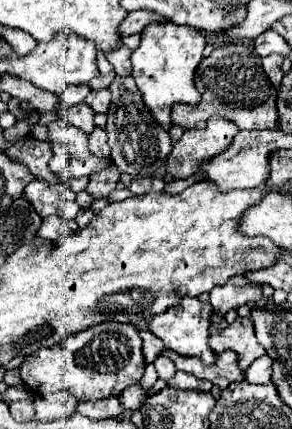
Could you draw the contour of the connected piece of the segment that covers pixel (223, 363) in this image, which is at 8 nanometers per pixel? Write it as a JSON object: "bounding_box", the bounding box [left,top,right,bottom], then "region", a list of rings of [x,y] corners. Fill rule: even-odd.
{"bounding_box":[212,350,246,388],"region":[[[226,350],[222,354],[216,356],[216,364],[212,366],[214,374],[212,374],[212,384],[216,384],[218,388],[228,388],[228,384],[232,382],[240,382],[246,378],[246,372],[238,366],[236,362],[236,354],[232,350]]]}

